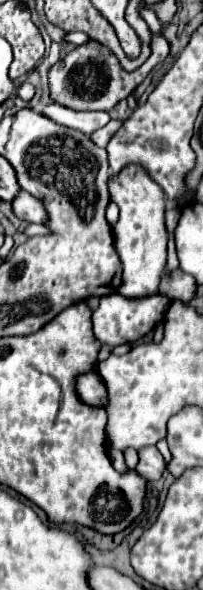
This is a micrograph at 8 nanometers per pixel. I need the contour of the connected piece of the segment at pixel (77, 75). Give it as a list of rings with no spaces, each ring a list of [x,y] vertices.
[[[158,31],[154,33],[154,39],[152,39],[150,59],[140,69],[136,69],[132,73],[128,73],[120,67],[116,55],[112,51],[108,51],[108,47],[94,43],[94,41],[88,41],[86,45],[80,45],[78,49],[68,53],[66,59],[56,63],[48,71],[50,95],[56,103],[70,107],[70,109],[76,109],[76,111],[92,111],[92,109],[94,111],[108,111],[118,101],[126,99],[146,79],[146,75],[152,71],[152,67],[162,63],[166,57],[168,57],[168,41]]]

